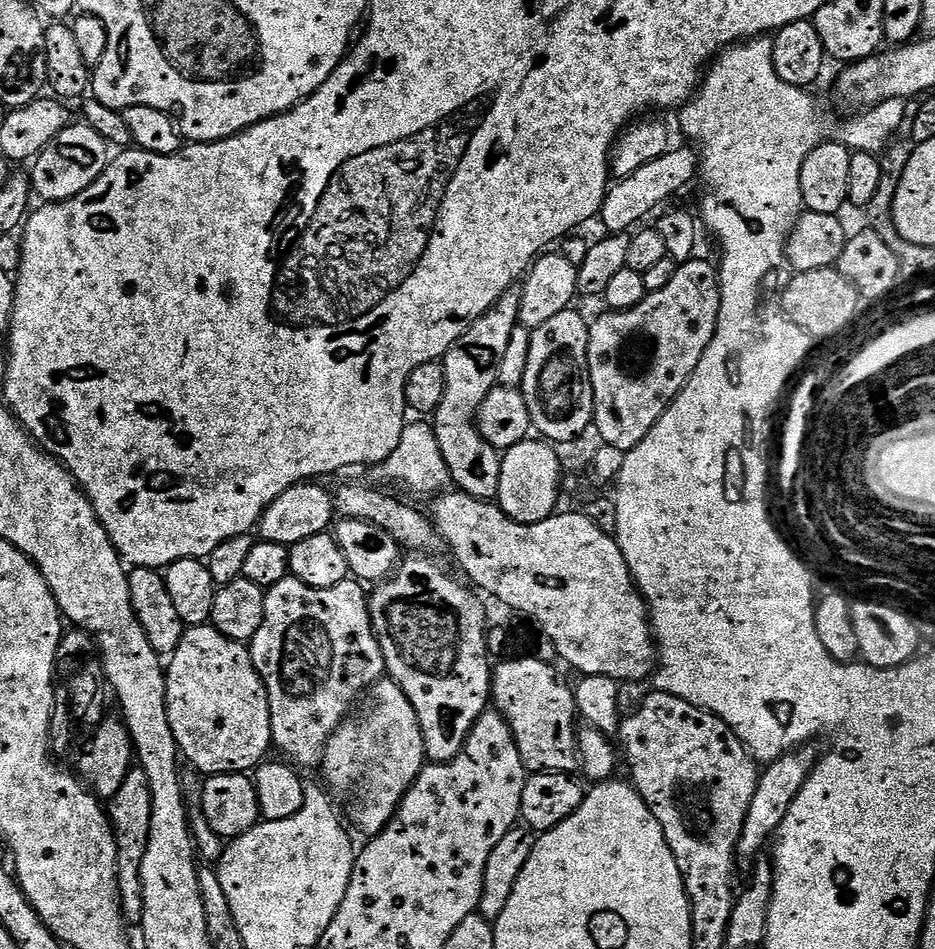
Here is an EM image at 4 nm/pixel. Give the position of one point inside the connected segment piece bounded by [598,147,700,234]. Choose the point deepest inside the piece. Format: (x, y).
(634, 196)

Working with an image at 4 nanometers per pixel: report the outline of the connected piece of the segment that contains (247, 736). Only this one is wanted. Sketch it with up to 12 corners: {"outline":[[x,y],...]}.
{"outline":[[192,626],[166,664],[181,757],[251,773],[273,747],[241,641]]}

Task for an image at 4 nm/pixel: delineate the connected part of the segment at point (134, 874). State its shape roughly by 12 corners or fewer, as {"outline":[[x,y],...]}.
{"outline":[[139,766],[110,802],[120,910],[144,917],[150,782]]}

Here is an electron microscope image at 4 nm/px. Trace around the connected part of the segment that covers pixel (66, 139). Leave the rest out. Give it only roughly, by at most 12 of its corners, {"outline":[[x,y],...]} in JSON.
{"outline":[[69,123],[31,161],[44,202],[82,194],[108,168],[110,145]]}

